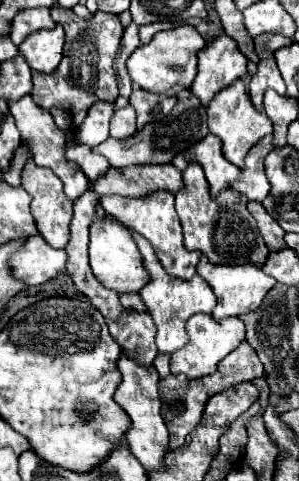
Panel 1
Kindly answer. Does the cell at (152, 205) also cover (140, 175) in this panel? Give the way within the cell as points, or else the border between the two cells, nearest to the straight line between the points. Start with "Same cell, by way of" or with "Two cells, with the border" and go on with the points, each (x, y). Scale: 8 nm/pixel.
Two cells, with the border (102, 197), (106, 195), (119, 195), (122, 197), (129, 198), (145, 198), (145, 196), (152, 196), (154, 193), (162, 191), (170, 192), (174, 195)

